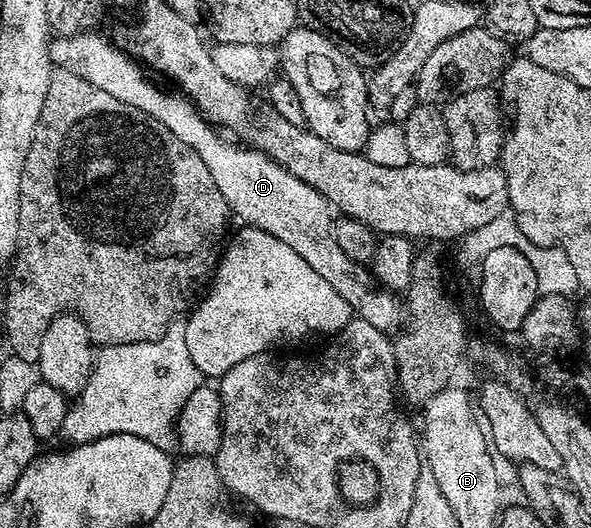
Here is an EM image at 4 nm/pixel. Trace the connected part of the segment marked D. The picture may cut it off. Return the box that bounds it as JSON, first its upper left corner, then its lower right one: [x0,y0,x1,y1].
[50,31,404,334]

